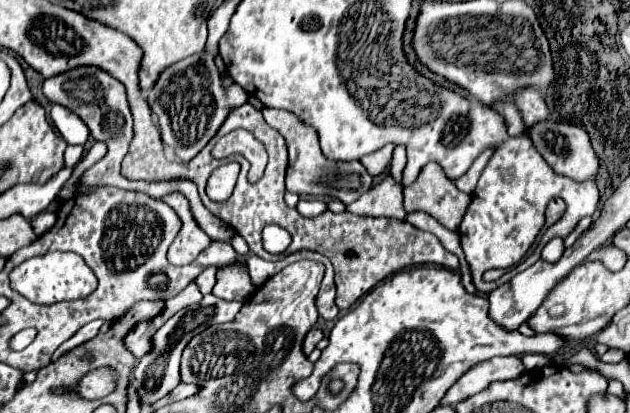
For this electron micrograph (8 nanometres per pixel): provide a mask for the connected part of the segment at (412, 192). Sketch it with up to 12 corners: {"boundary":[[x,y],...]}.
{"boundary":[[437,163],[403,187],[403,207],[419,207],[457,231],[471,197]]}

